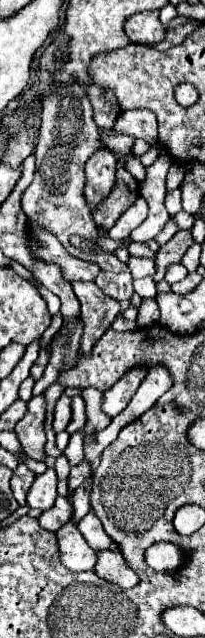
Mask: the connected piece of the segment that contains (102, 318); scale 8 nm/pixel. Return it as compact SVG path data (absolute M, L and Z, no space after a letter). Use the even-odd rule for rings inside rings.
M74 282L72 284L74 294L78 296L82 304L82 324L84 324L84 334L82 334L82 350L90 354L94 342L110 328L112 320L120 314L122 306L114 300L110 300L94 282Z

